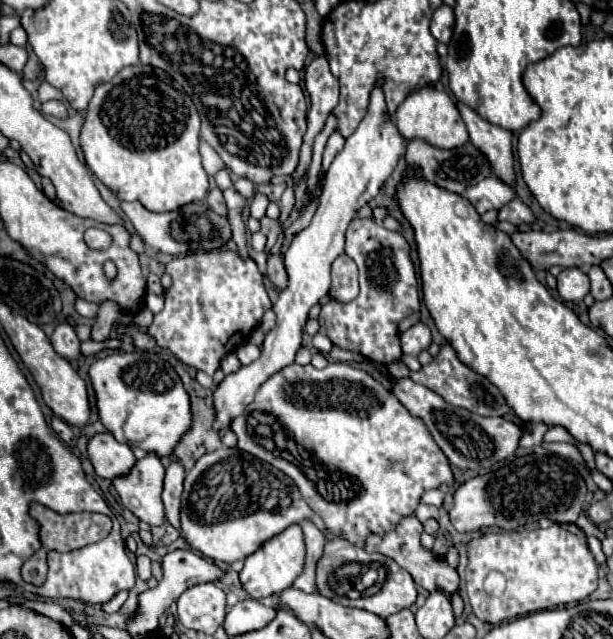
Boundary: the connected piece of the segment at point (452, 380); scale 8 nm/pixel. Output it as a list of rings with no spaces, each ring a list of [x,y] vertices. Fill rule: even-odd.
[[[443,343],[439,353],[433,357],[433,361],[429,365],[423,365],[419,371],[409,371],[401,361],[387,365],[387,371],[395,379],[403,379],[403,377],[413,379],[415,383],[425,385],[431,391],[435,391],[437,395],[441,395],[447,403],[463,407],[467,411],[473,411],[473,413],[479,413],[479,415],[485,415],[485,417],[501,417],[501,415],[509,413],[509,405],[507,405],[505,397],[501,395],[501,391],[487,377],[475,373],[471,367],[461,363],[457,359],[455,349],[449,343]]]

